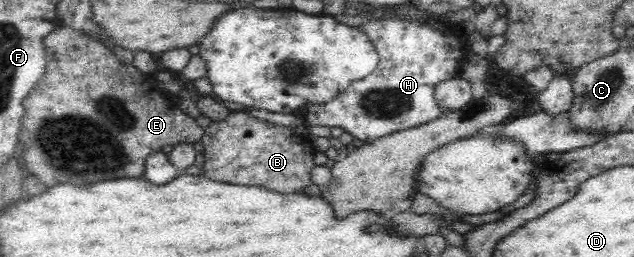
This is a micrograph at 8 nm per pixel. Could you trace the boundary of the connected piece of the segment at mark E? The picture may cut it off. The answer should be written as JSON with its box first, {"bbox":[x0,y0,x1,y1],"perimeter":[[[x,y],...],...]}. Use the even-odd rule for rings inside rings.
{"bbox":[19,25,204,187],"perimeter":[[[60,25],[55,28],[49,35],[43,39],[45,44],[45,52],[47,54],[46,72],[43,72],[41,79],[31,89],[31,93],[23,99],[23,106],[25,106],[25,112],[23,112],[21,119],[21,128],[19,128],[19,139],[23,141],[23,148],[21,153],[22,163],[25,166],[27,173],[33,173],[39,176],[39,179],[46,185],[51,187],[57,184],[73,183],[73,185],[83,185],[83,183],[91,183],[91,181],[103,181],[103,179],[121,179],[121,177],[143,177],[145,163],[147,157],[151,154],[162,152],[165,146],[175,146],[181,143],[191,144],[202,141],[204,135],[204,129],[199,127],[196,119],[193,119],[187,114],[184,114],[179,109],[178,105],[169,97],[164,101],[164,96],[167,96],[167,92],[163,93],[159,97],[153,95],[137,95],[137,93],[143,93],[143,91],[151,91],[149,87],[143,89],[149,81],[155,81],[151,75],[141,73],[133,67],[123,67],[117,63],[117,59],[113,57],[113,54],[107,53],[108,49],[105,49],[101,42],[87,37],[81,31],[71,29],[69,26]]]}

